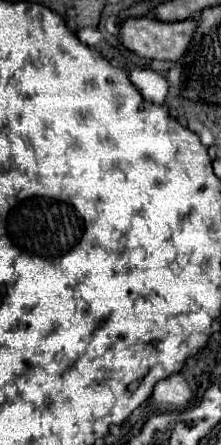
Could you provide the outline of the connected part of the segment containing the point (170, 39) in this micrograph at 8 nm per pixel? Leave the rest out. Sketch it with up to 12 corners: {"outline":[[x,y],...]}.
{"outline":[[153,17],[121,23],[117,37],[139,57],[177,61],[195,23]]}

